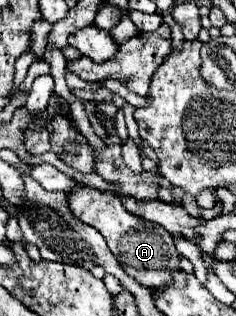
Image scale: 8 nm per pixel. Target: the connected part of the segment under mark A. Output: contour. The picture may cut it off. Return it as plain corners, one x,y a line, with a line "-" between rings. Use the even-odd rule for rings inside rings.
75,185
67,193
67,201
71,213
85,225
95,227
105,237
115,259
141,285
147,285
151,289
163,289
163,285
171,281
171,273
179,269
179,251
175,249
173,239
161,225
143,221
137,215
129,213
125,205
119,201
119,197
111,191
99,191
87,185

